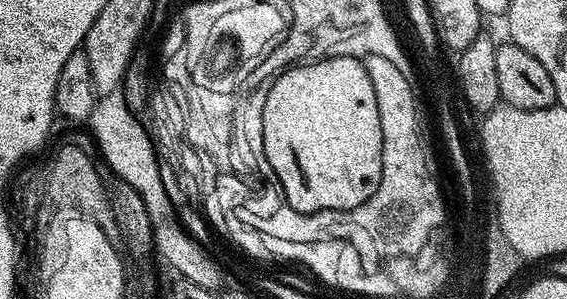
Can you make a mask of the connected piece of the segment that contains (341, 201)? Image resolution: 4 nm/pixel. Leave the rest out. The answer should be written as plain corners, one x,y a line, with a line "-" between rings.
340,55
334,59
305,61
300,65
290,67
271,85
262,113
263,149
265,150
263,159
264,162
269,162
269,167
273,170
272,174
279,182
283,183
283,193
288,210
297,211
303,217
312,217
319,211
329,209
350,211
359,205
363,205
379,189
381,170
383,169
383,157
381,156
383,153
383,133
379,125
379,105
375,101
375,85
371,83
371,77
360,58
351,55

